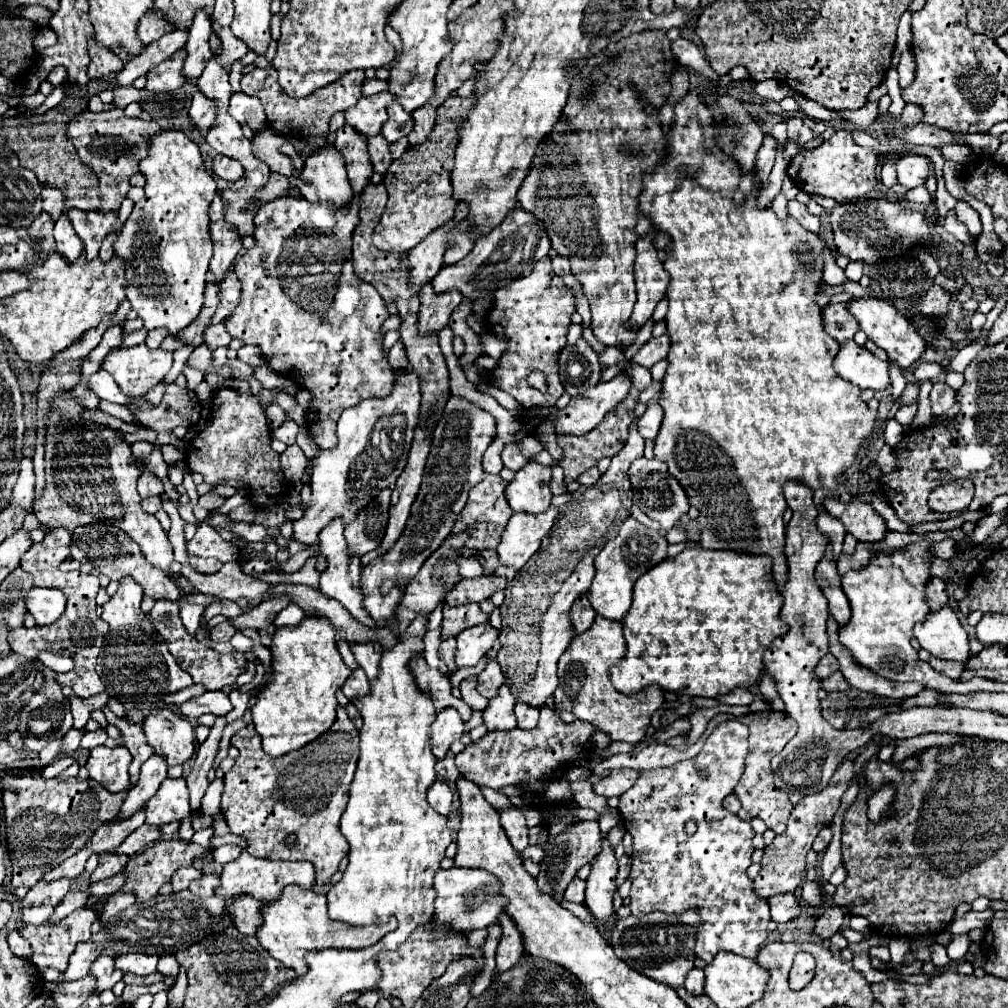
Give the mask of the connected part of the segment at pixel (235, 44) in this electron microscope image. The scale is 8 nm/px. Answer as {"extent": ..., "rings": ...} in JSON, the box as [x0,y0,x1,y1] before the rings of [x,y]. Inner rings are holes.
{"extent":[217,29,249,71],"rings":[[[221,29],[217,35],[221,39],[221,49],[223,49],[221,55],[219,55],[219,59],[221,59],[221,65],[229,71],[231,63],[237,61],[237,59],[241,59],[241,57],[245,57],[245,53],[249,49],[245,49],[243,41],[237,41],[237,37],[233,37],[231,29]]]}

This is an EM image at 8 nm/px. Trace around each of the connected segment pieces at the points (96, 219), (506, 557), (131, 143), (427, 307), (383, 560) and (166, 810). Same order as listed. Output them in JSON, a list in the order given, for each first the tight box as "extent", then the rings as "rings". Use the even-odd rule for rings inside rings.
[{"extent":[69,209,117,259],"rings":[[[69,209],[69,219],[73,223],[75,233],[85,243],[85,255],[93,259],[99,253],[99,247],[117,221],[117,213],[101,213],[101,211],[83,211],[83,209]]]},{"extent":[497,507,557,569],"rings":[[[549,507],[545,513],[539,515],[515,513],[509,519],[509,525],[505,527],[501,543],[497,547],[499,563],[521,569],[539,549],[541,539],[549,533],[557,513],[557,507]]]},{"extent":[67,109,161,211],"rings":[[[111,109],[103,113],[85,111],[73,121],[69,121],[67,137],[75,145],[81,161],[89,165],[95,175],[99,177],[101,187],[101,211],[119,209],[121,201],[127,197],[127,191],[131,189],[129,179],[139,171],[139,161],[149,153],[149,145],[145,141],[153,137],[153,133],[161,133],[161,127],[155,121],[143,121],[143,119],[131,119],[123,113],[123,109]]]},{"extent":[419,283,461,333],"rings":[[[427,283],[421,289],[421,309],[419,309],[419,331],[439,333],[447,323],[451,311],[461,303],[461,293],[433,293],[433,285]]]},{"extent":[361,397,495,627],"rings":[[[451,397],[447,401],[445,415],[433,431],[433,449],[429,451],[423,483],[411,507],[405,531],[385,555],[373,559],[361,573],[361,589],[365,589],[365,609],[369,609],[369,615],[377,621],[377,627],[383,627],[395,617],[401,593],[405,591],[403,583],[411,581],[417,575],[417,569],[423,565],[425,557],[429,557],[451,533],[461,509],[465,507],[469,489],[483,479],[483,453],[487,451],[495,433],[495,419],[489,413],[485,413],[465,397]],[[397,575],[399,579],[395,587],[387,595],[383,595],[379,589],[383,581],[395,579]]]},{"extent":[147,777,191,825],"rings":[[[167,777],[161,783],[161,789],[149,799],[147,805],[147,823],[151,825],[165,825],[171,821],[181,821],[191,815],[189,807],[189,791],[187,781]]]}]

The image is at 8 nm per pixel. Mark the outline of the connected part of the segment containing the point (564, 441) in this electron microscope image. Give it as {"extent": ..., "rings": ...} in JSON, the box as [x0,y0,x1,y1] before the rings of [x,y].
{"extent":[557,363,653,483],"rings":[[[631,363],[631,367],[627,367],[627,373],[629,373],[631,379],[633,379],[629,397],[627,397],[625,401],[621,401],[621,405],[617,405],[615,409],[611,409],[611,411],[605,415],[605,421],[601,421],[601,425],[597,425],[595,429],[591,429],[591,431],[585,433],[583,437],[563,435],[563,433],[557,435],[557,443],[559,443],[559,447],[563,449],[563,459],[559,461],[559,465],[561,465],[563,471],[565,471],[565,483],[577,481],[579,475],[581,475],[583,471],[595,467],[599,459],[603,459],[603,457],[607,457],[607,455],[613,455],[613,453],[619,453],[619,451],[623,449],[623,445],[625,445],[625,441],[627,441],[627,427],[629,427],[629,423],[633,421],[633,417],[635,417],[633,411],[635,411],[635,405],[639,403],[639,393],[653,383],[649,369],[645,369],[645,367],[641,367],[641,365]]]}

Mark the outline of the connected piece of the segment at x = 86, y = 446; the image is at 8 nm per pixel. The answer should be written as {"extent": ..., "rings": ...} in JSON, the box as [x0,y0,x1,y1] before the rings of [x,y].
{"extent":[33,393,193,595],"rings":[[[63,393],[61,397],[57,397],[53,401],[51,411],[49,411],[49,419],[47,419],[45,489],[43,489],[43,495],[33,503],[33,513],[39,519],[39,523],[45,527],[45,531],[61,527],[61,529],[67,529],[69,533],[73,533],[77,527],[87,525],[87,523],[115,525],[121,531],[127,531],[127,535],[135,543],[139,543],[141,553],[145,555],[145,559],[151,565],[159,567],[163,573],[167,573],[173,579],[173,583],[179,585],[183,595],[191,595],[193,585],[189,585],[187,577],[179,577],[179,575],[173,575],[169,571],[169,567],[173,563],[174,551],[171,543],[169,543],[169,537],[167,537],[165,529],[155,519],[155,515],[145,513],[141,509],[141,497],[137,493],[137,477],[139,475],[141,473],[139,473],[139,469],[135,465],[135,457],[131,455],[129,445],[123,443],[121,439],[117,439],[109,427],[81,419],[81,405],[77,401],[73,401],[73,397],[69,393]]]}

